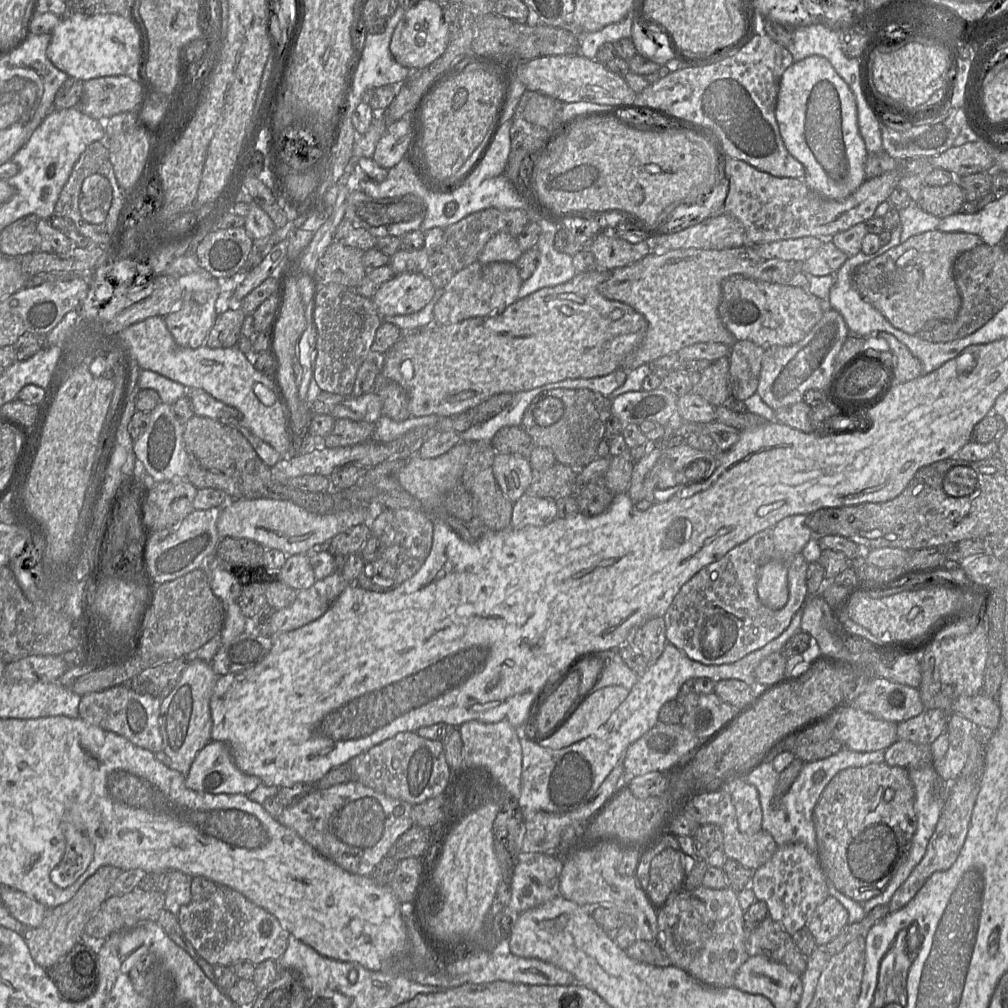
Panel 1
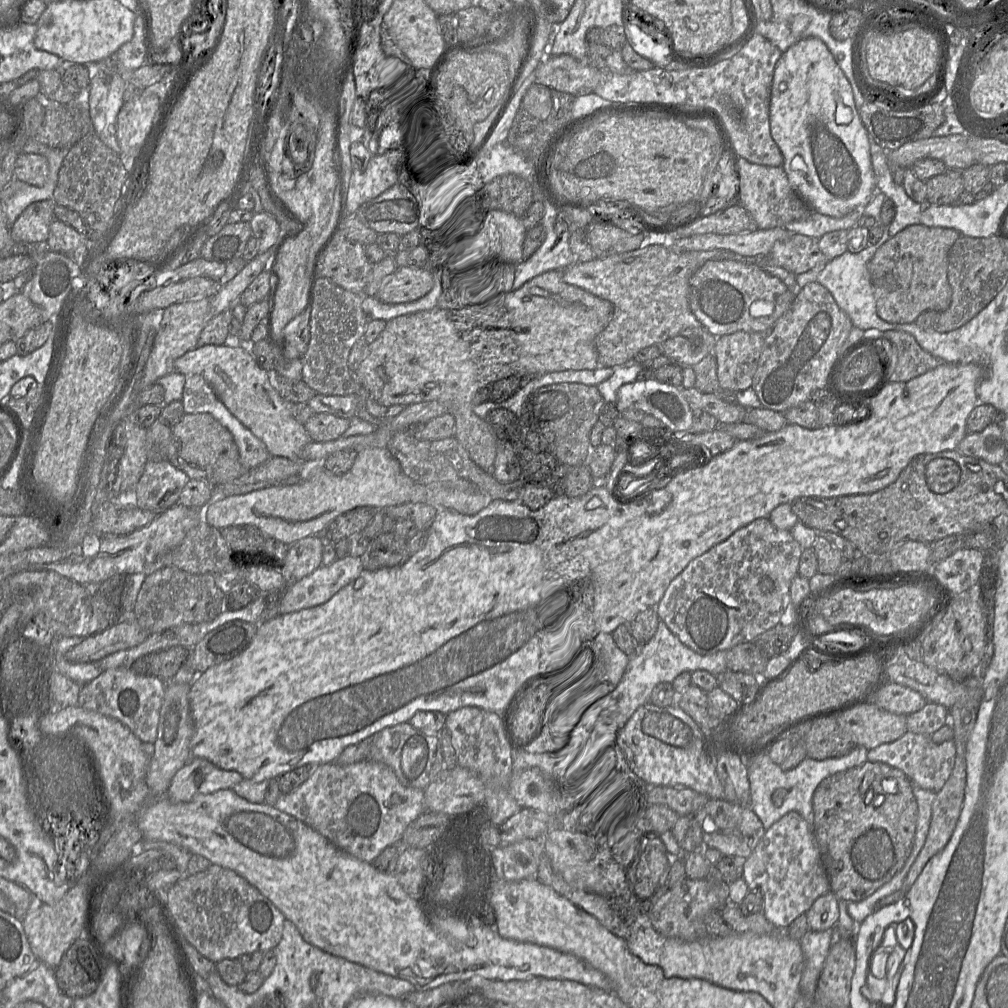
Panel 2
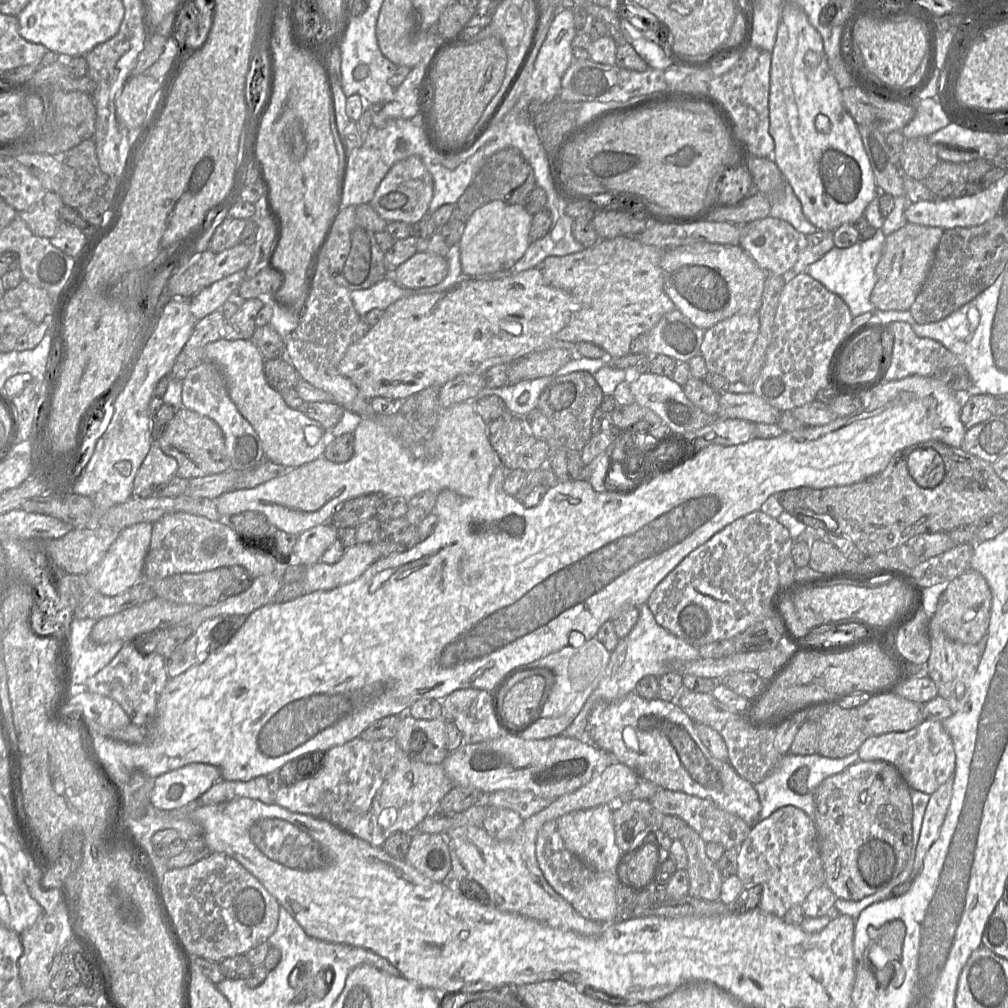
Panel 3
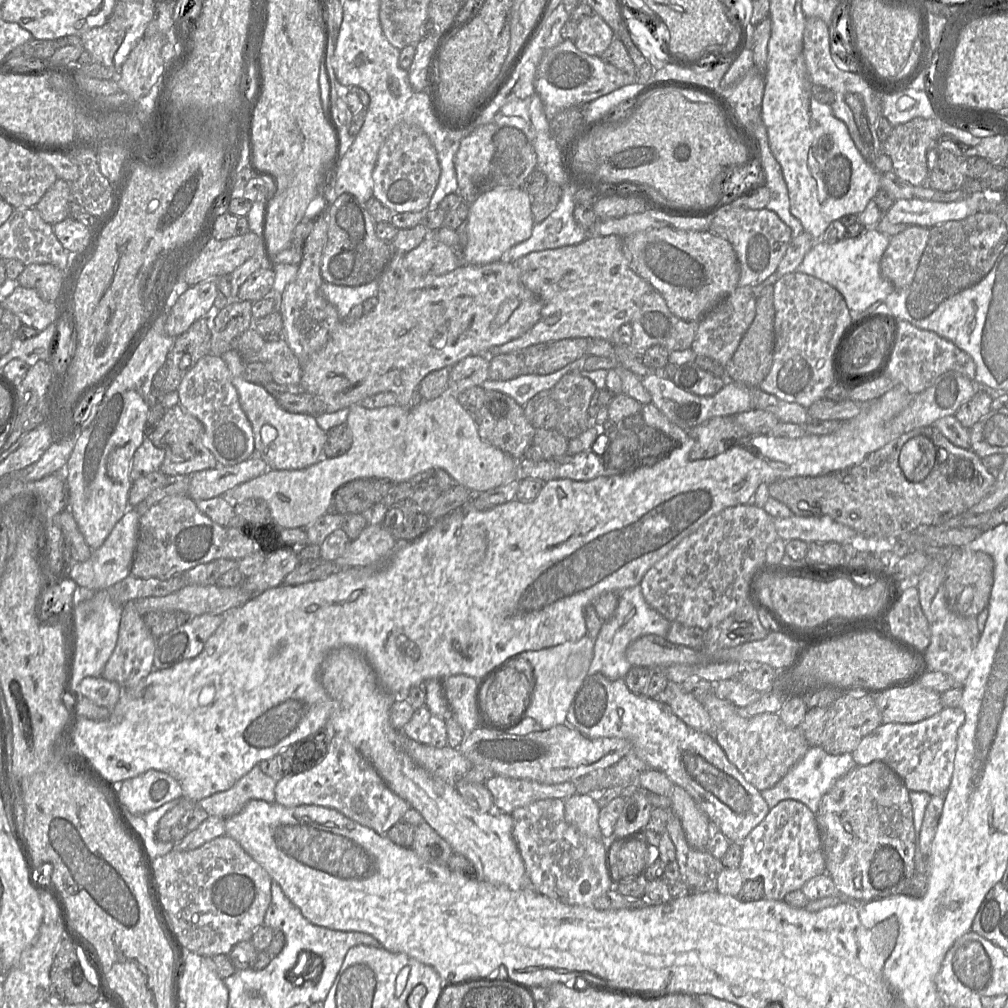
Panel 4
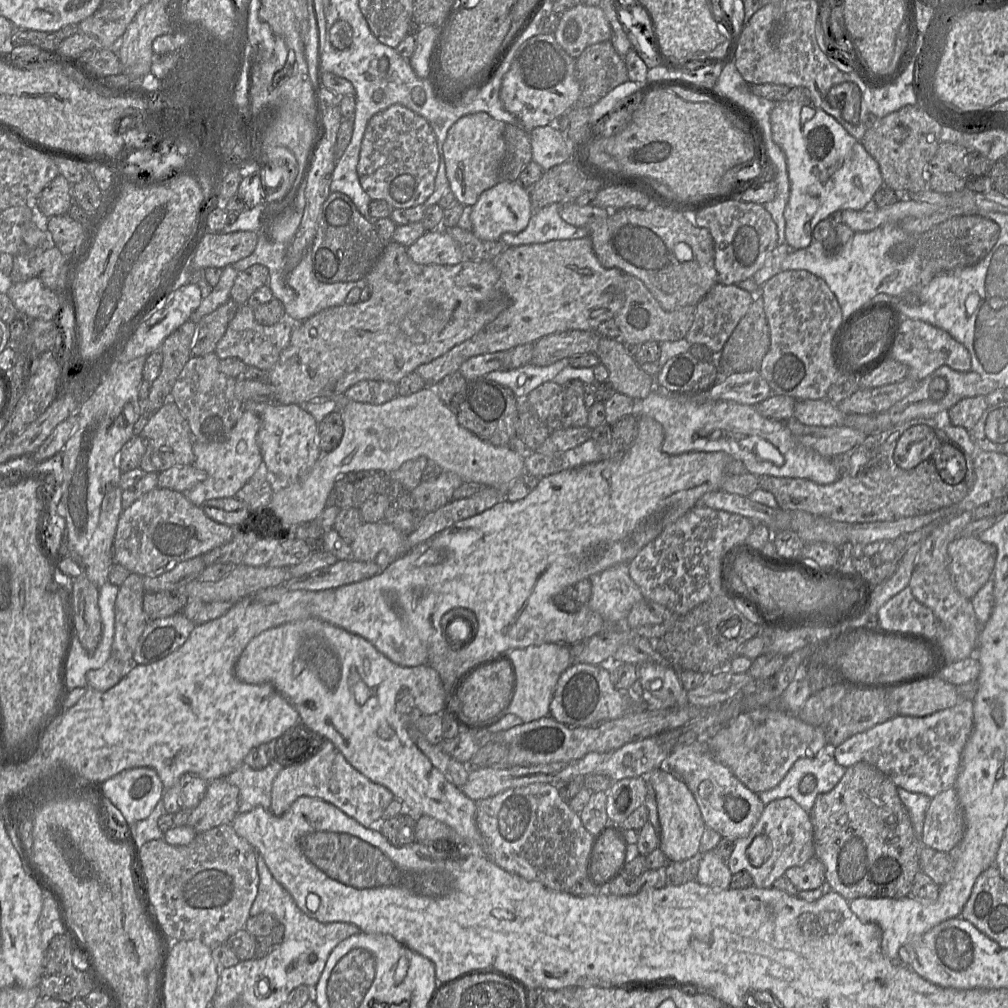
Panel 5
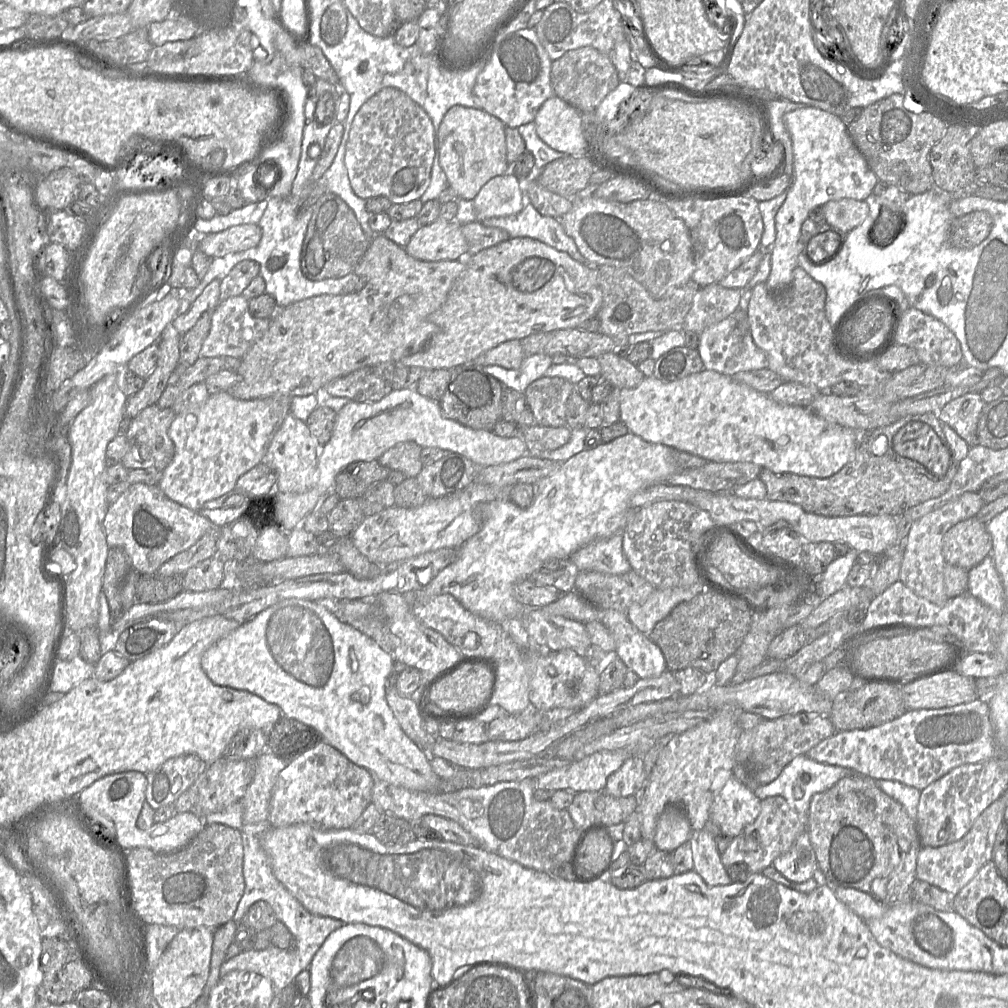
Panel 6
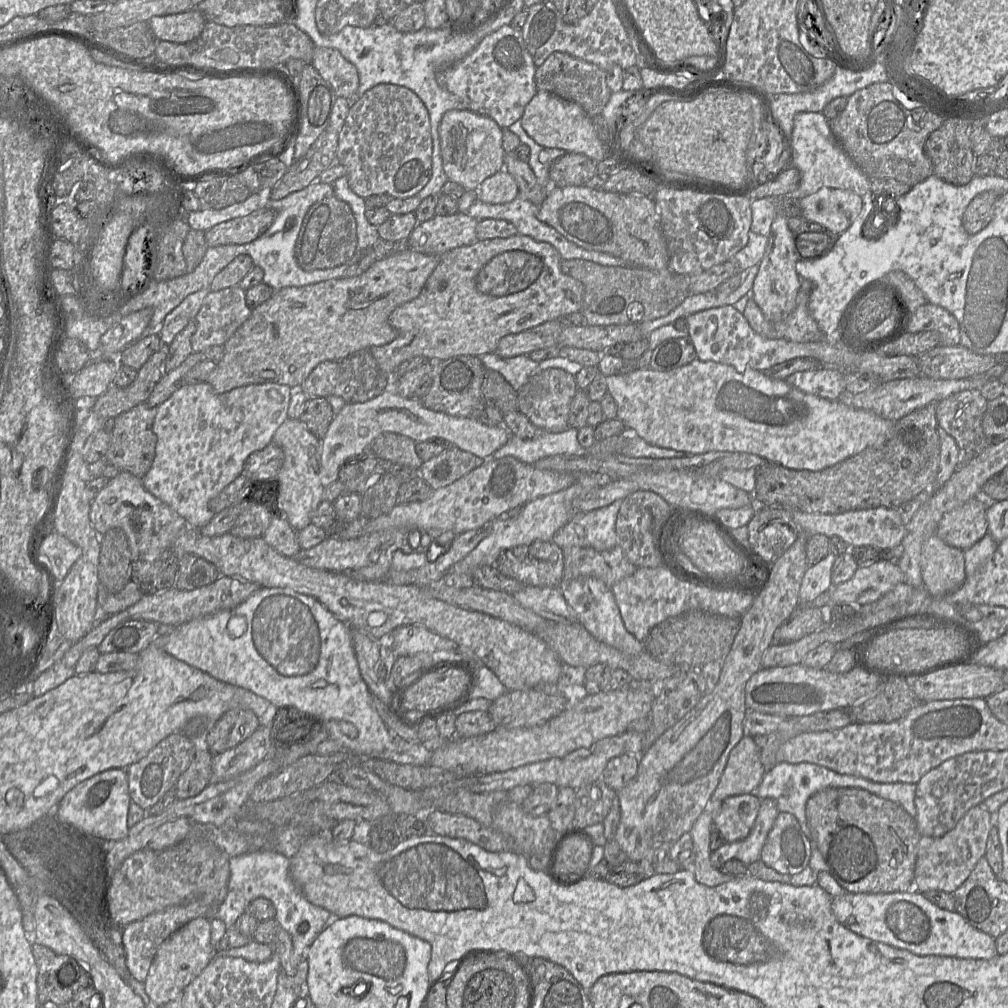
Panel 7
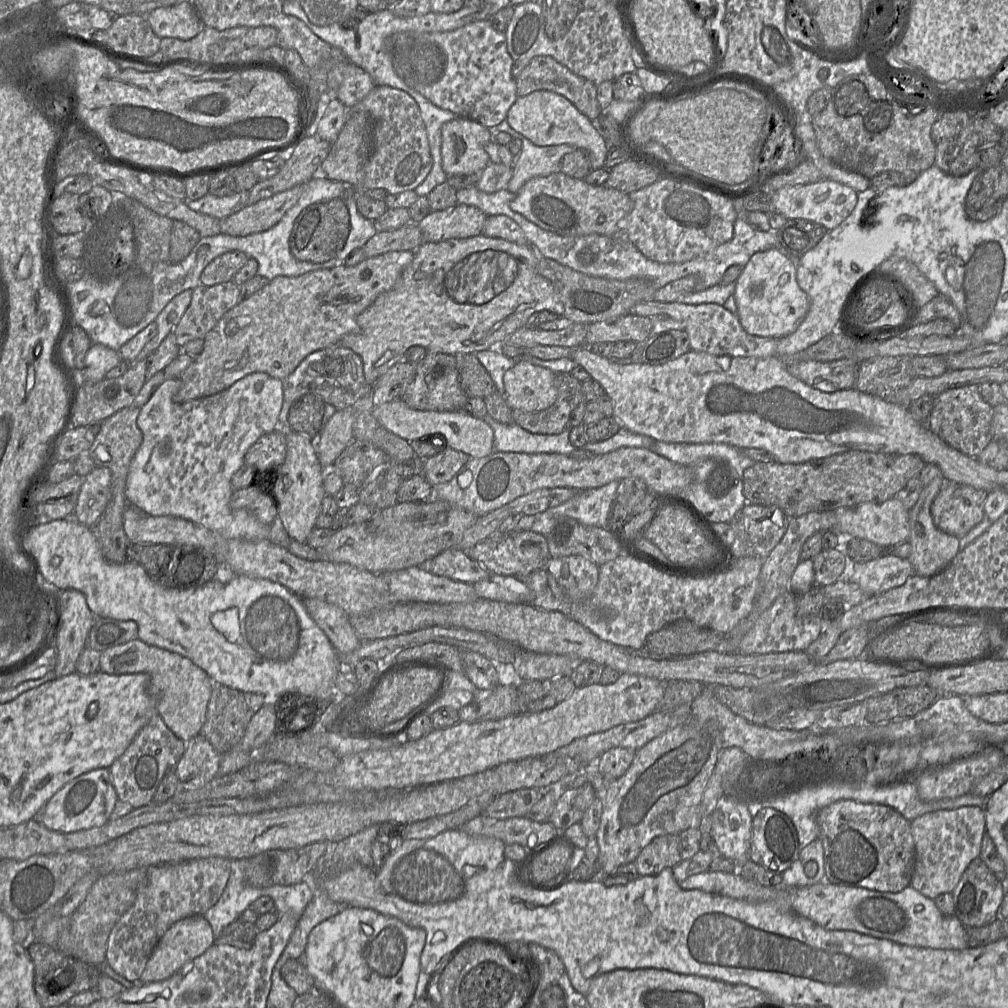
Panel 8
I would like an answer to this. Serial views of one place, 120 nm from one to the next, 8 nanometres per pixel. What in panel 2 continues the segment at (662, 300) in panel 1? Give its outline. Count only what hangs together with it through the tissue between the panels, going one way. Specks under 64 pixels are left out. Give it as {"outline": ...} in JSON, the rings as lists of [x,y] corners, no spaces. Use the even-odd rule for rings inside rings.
{"outline":[[[659,244],[641,246],[636,250],[594,258],[588,262],[576,262],[562,270],[563,280],[577,286],[599,298],[610,301],[614,306],[613,315],[606,328],[595,338],[594,345],[598,353],[598,365],[616,367],[632,361],[643,348],[660,345],[685,329],[703,327],[689,306],[689,282],[692,275],[710,260],[753,261],[767,273],[779,278],[790,291],[797,292],[796,275],[767,260],[767,258],[745,258],[727,250],[690,251],[665,247]]]}

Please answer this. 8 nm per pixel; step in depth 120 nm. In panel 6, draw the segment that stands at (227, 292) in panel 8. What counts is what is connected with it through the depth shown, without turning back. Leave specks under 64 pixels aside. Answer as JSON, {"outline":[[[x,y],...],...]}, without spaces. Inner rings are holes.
{"outline":[[[242,295],[220,301],[212,312],[211,326],[201,347],[202,357],[232,356],[242,359],[252,345],[268,330],[270,318],[255,318],[249,311],[249,303]]]}

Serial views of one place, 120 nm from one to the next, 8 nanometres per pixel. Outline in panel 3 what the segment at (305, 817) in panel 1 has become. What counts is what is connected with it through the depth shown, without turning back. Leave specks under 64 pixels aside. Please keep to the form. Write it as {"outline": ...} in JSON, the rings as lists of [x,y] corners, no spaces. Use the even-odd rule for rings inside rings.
{"outline":[[[357,737],[327,750],[319,771],[313,777],[293,785],[282,785],[275,793],[273,803],[291,812],[325,819],[374,847],[382,847],[397,832],[415,832],[418,824],[433,813],[433,808],[453,787],[441,764],[411,759],[394,738],[367,741]]]}

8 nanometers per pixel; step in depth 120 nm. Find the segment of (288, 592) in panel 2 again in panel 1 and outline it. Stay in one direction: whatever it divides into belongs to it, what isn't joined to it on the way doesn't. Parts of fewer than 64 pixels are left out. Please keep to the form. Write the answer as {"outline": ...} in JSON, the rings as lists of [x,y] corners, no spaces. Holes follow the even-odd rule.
{"outline":[[[337,572],[304,590],[297,592],[294,602],[280,610],[274,610],[270,625],[274,634],[298,629],[321,617],[348,585]]]}

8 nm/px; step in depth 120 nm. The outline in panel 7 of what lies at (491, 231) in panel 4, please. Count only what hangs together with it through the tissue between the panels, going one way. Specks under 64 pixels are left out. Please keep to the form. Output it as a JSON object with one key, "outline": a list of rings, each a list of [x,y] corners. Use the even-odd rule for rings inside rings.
{"outline":[[[505,169],[485,179],[478,189],[478,198],[489,204],[503,204],[514,200],[519,188],[514,177]]]}

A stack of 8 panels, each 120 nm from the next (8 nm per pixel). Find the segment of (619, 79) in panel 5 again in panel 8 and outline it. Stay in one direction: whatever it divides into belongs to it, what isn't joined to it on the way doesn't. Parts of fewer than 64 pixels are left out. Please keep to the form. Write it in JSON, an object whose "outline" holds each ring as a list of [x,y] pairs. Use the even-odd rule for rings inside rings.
{"outline":[[[551,56],[534,57],[515,78],[515,83],[518,97],[526,96],[539,90],[552,91],[567,98],[590,120],[597,119],[602,114],[602,108],[597,101],[597,85],[574,74]]]}

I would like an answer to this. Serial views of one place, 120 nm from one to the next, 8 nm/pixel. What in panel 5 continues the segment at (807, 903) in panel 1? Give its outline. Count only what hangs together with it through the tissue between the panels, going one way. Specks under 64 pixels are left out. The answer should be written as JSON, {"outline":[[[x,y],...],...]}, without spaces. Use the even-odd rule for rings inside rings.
{"outline":[[[782,798],[765,805],[759,820],[751,831],[734,842],[733,851],[726,863],[732,874],[746,871],[751,875],[755,887],[767,889],[773,887],[774,881],[784,876],[789,868],[802,866],[814,856],[813,826],[809,813],[791,798]],[[759,835],[767,840],[767,854],[762,865],[754,866],[746,851],[754,837]]]}

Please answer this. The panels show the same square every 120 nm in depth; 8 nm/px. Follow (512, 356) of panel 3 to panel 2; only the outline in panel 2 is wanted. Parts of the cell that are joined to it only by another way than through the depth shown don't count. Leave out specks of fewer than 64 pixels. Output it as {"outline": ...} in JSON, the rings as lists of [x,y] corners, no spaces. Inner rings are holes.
{"outline":[[[562,270],[546,271],[531,280],[527,281],[518,289],[509,293],[491,297],[471,303],[469,306],[458,309],[441,309],[435,307],[431,310],[419,311],[406,314],[386,321],[384,331],[378,338],[368,345],[368,354],[355,370],[354,377],[364,388],[369,397],[378,401],[384,406],[400,405],[407,407],[417,403],[437,401],[444,405],[455,419],[454,437],[467,451],[470,459],[482,470],[490,472],[496,456],[496,438],[488,427],[485,420],[479,418],[470,411],[471,401],[475,394],[482,388],[491,386],[494,382],[512,375],[542,376],[551,372],[564,370],[593,370],[598,365],[598,353],[594,345],[595,338],[606,328],[613,315],[613,304],[605,299],[599,298],[577,286],[570,285],[563,280]]]}

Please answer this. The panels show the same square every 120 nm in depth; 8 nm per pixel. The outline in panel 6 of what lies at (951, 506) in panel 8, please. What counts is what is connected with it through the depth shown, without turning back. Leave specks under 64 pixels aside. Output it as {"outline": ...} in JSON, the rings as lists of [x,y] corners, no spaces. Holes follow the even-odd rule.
{"outline":[[[976,516],[958,522],[943,536],[942,551],[947,564],[971,570],[992,552],[986,523]]]}

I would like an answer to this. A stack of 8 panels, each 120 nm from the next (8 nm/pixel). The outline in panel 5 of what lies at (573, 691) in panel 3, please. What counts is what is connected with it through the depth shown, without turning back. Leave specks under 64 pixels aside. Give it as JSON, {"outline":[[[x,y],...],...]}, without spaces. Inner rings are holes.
{"outline":[[[542,643],[511,650],[502,657],[507,657],[510,660],[515,673],[515,685],[507,713],[518,716],[523,722],[531,722],[548,716],[557,681],[562,672],[574,662],[569,646]]]}

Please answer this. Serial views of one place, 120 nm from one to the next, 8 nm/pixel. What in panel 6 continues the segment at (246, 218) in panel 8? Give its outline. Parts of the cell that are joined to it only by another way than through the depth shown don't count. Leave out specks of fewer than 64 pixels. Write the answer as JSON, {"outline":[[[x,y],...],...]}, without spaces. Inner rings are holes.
{"outline":[[[241,224],[205,235],[199,243],[199,250],[212,258],[223,257],[253,248],[261,238],[262,230],[258,224]]]}

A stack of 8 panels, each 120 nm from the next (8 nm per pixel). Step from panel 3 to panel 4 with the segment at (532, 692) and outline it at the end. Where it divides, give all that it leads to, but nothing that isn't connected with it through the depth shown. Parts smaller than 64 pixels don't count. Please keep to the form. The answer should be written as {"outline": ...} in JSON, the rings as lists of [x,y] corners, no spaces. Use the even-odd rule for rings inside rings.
{"outline":[[[513,657],[489,673],[479,683],[478,709],[480,718],[500,726],[512,726],[524,718],[534,687],[534,676],[530,665]]]}

